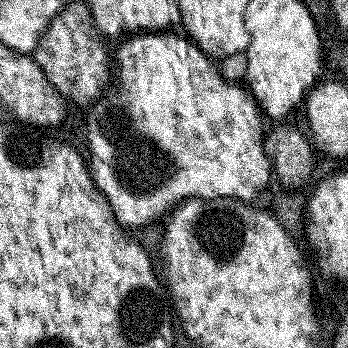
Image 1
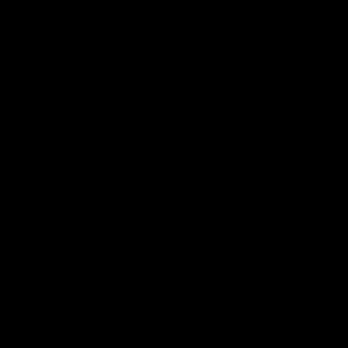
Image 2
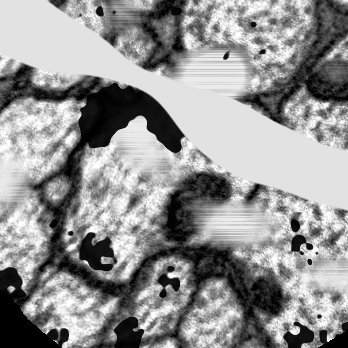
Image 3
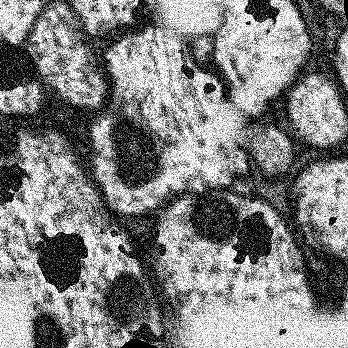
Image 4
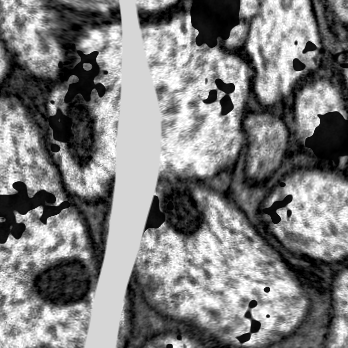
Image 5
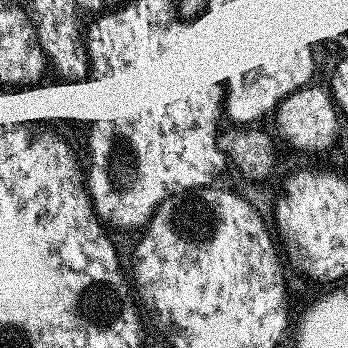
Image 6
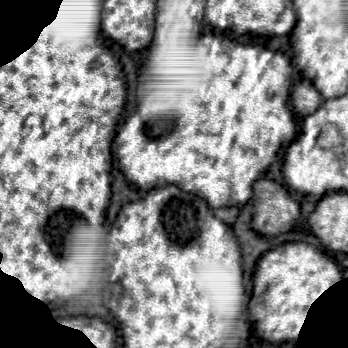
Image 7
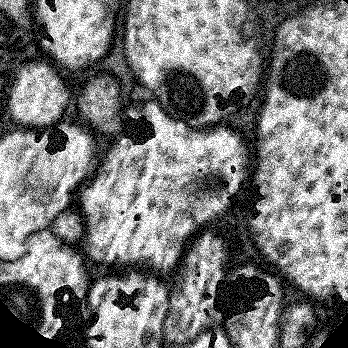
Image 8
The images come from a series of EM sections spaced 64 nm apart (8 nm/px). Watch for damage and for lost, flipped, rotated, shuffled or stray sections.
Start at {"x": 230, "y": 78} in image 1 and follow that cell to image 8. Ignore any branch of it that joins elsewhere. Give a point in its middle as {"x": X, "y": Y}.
{"x": 67, "y": 225}

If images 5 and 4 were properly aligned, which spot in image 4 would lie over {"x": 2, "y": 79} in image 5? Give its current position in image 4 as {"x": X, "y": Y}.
{"x": 36, "y": 112}

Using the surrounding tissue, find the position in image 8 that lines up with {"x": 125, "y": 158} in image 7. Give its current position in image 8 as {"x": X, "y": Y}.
{"x": 240, "y": 152}

